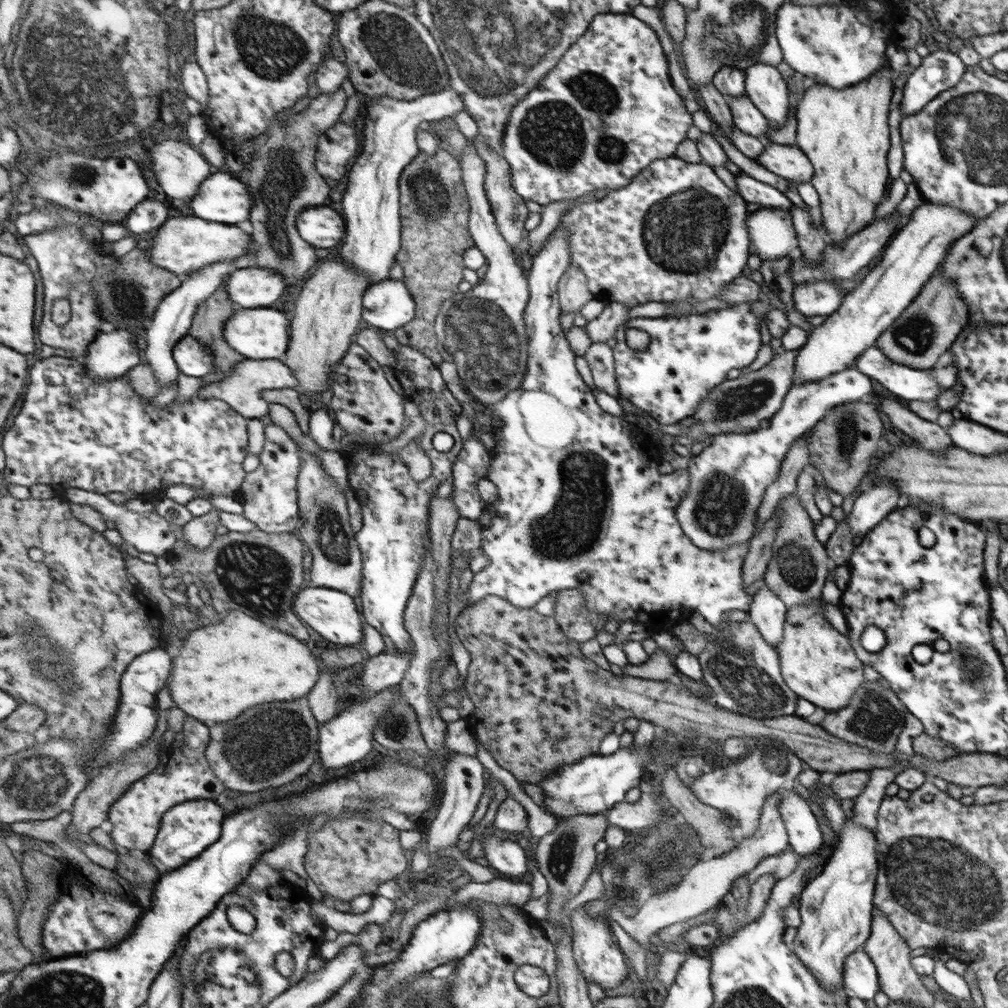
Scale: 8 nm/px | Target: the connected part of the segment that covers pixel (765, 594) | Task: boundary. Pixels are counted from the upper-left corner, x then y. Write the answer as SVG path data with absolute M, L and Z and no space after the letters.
M765 583L753 594L747 612L764 640L777 652L777 644L782 643L787 606Z

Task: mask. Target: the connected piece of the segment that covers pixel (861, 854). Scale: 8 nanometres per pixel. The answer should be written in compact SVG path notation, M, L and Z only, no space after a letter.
M851 814L821 873L805 885L799 896L801 923L793 949L826 989L842 988L845 960L870 936L879 868L876 834L854 821Z

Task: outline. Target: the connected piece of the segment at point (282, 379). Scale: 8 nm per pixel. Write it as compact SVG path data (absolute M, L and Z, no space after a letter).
M247 359L239 363L232 370L232 375L224 382L211 382L197 391L197 397L216 397L229 402L238 412L247 419L263 418L270 414L270 403L262 397L262 390L280 390L280 388L293 388L299 390L300 379L295 375L295 370L286 365L284 359L253 360Z

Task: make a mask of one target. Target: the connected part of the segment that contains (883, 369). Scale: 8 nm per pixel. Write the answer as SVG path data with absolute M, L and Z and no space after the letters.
M876 346L871 347L858 360L856 369L866 374L889 394L906 400L936 399L943 394L936 379L930 376L932 369L912 369L889 360Z

